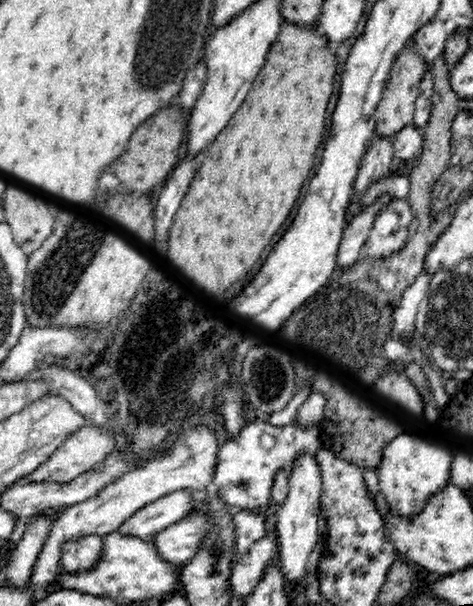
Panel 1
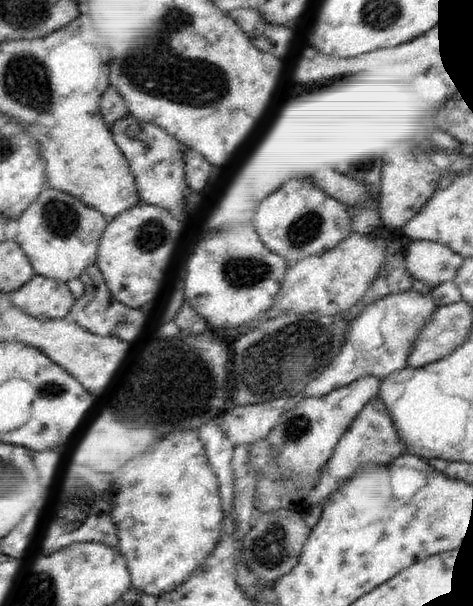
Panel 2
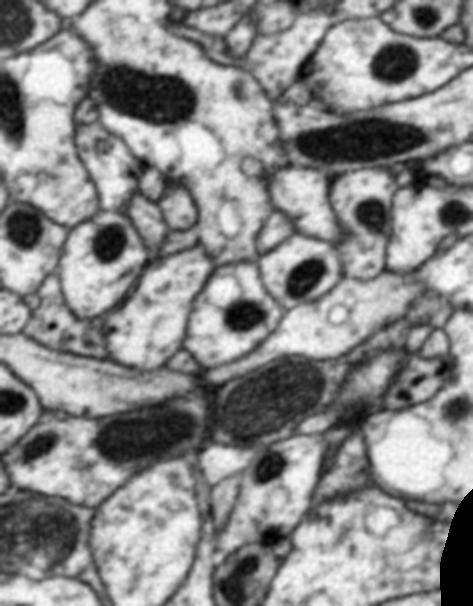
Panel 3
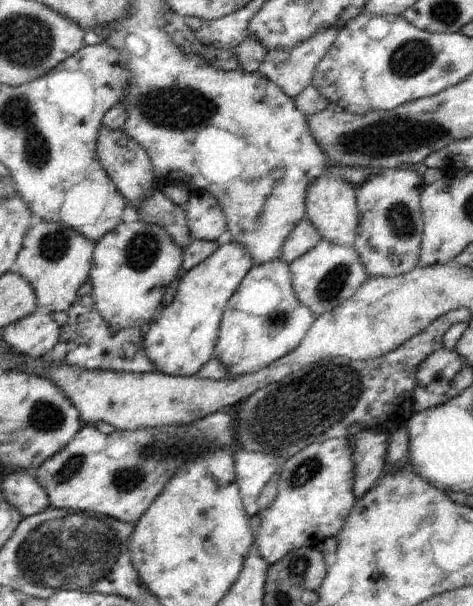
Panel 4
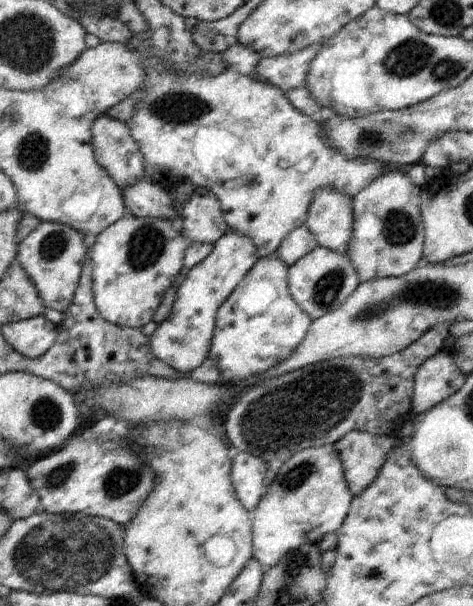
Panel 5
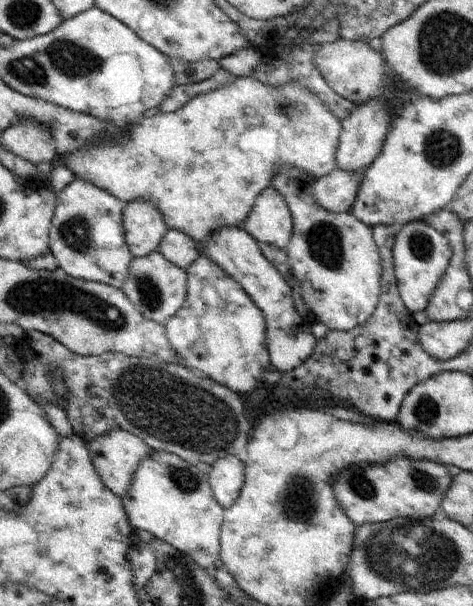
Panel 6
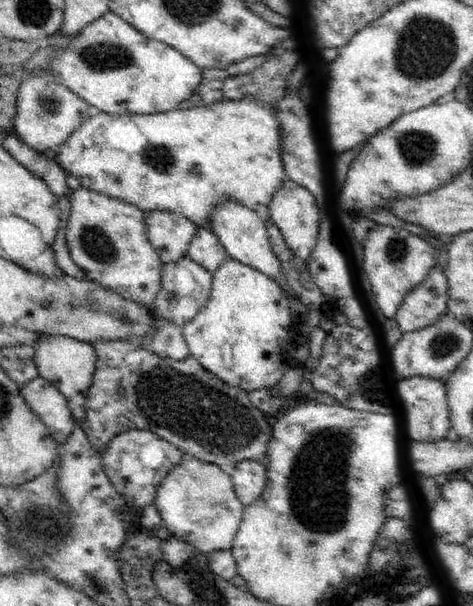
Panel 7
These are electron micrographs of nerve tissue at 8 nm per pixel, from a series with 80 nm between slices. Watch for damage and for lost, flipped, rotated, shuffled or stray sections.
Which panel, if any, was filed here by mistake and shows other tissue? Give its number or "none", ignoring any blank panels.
1

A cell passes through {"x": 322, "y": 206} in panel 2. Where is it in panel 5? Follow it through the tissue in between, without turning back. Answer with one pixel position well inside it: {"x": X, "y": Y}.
{"x": 321, "y": 282}

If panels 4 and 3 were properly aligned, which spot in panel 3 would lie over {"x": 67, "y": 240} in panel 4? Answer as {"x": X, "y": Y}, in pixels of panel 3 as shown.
{"x": 37, "y": 224}

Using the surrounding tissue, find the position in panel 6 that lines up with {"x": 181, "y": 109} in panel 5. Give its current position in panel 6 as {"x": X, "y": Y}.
{"x": 291, "y": 109}

